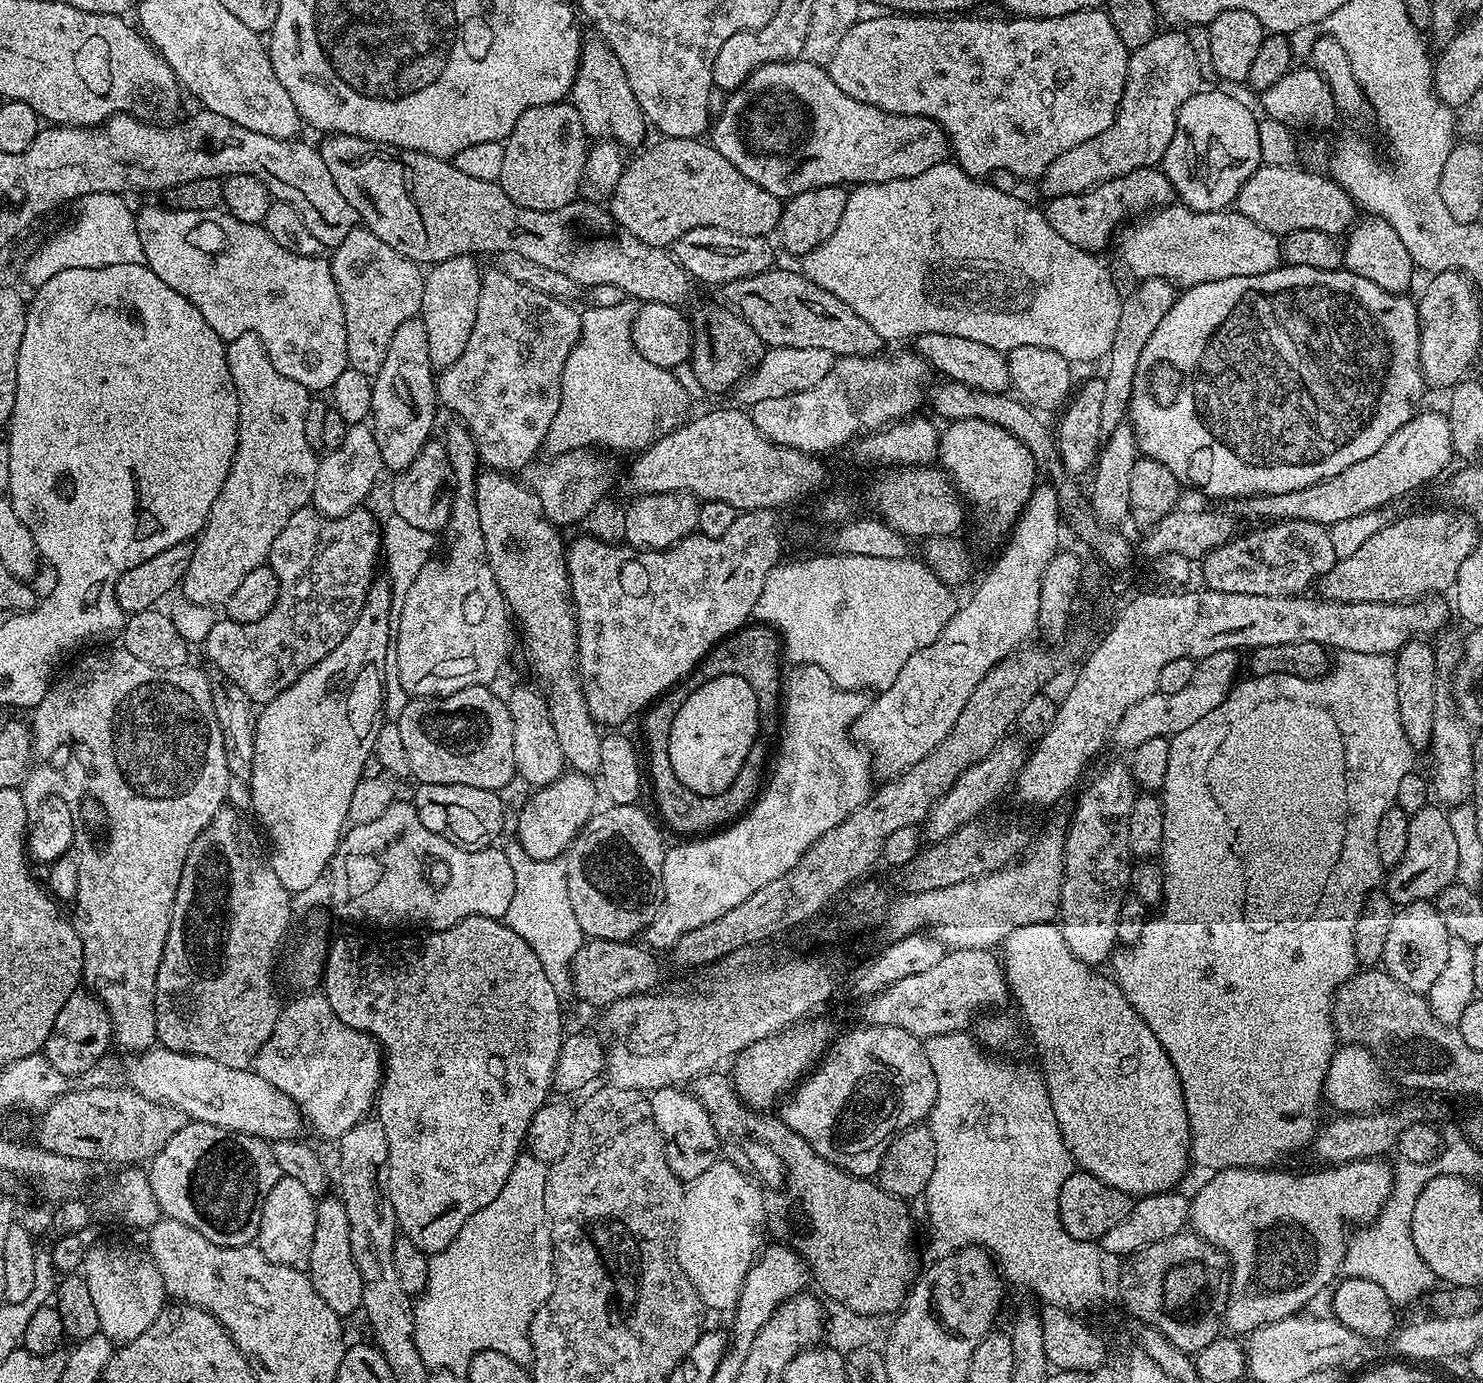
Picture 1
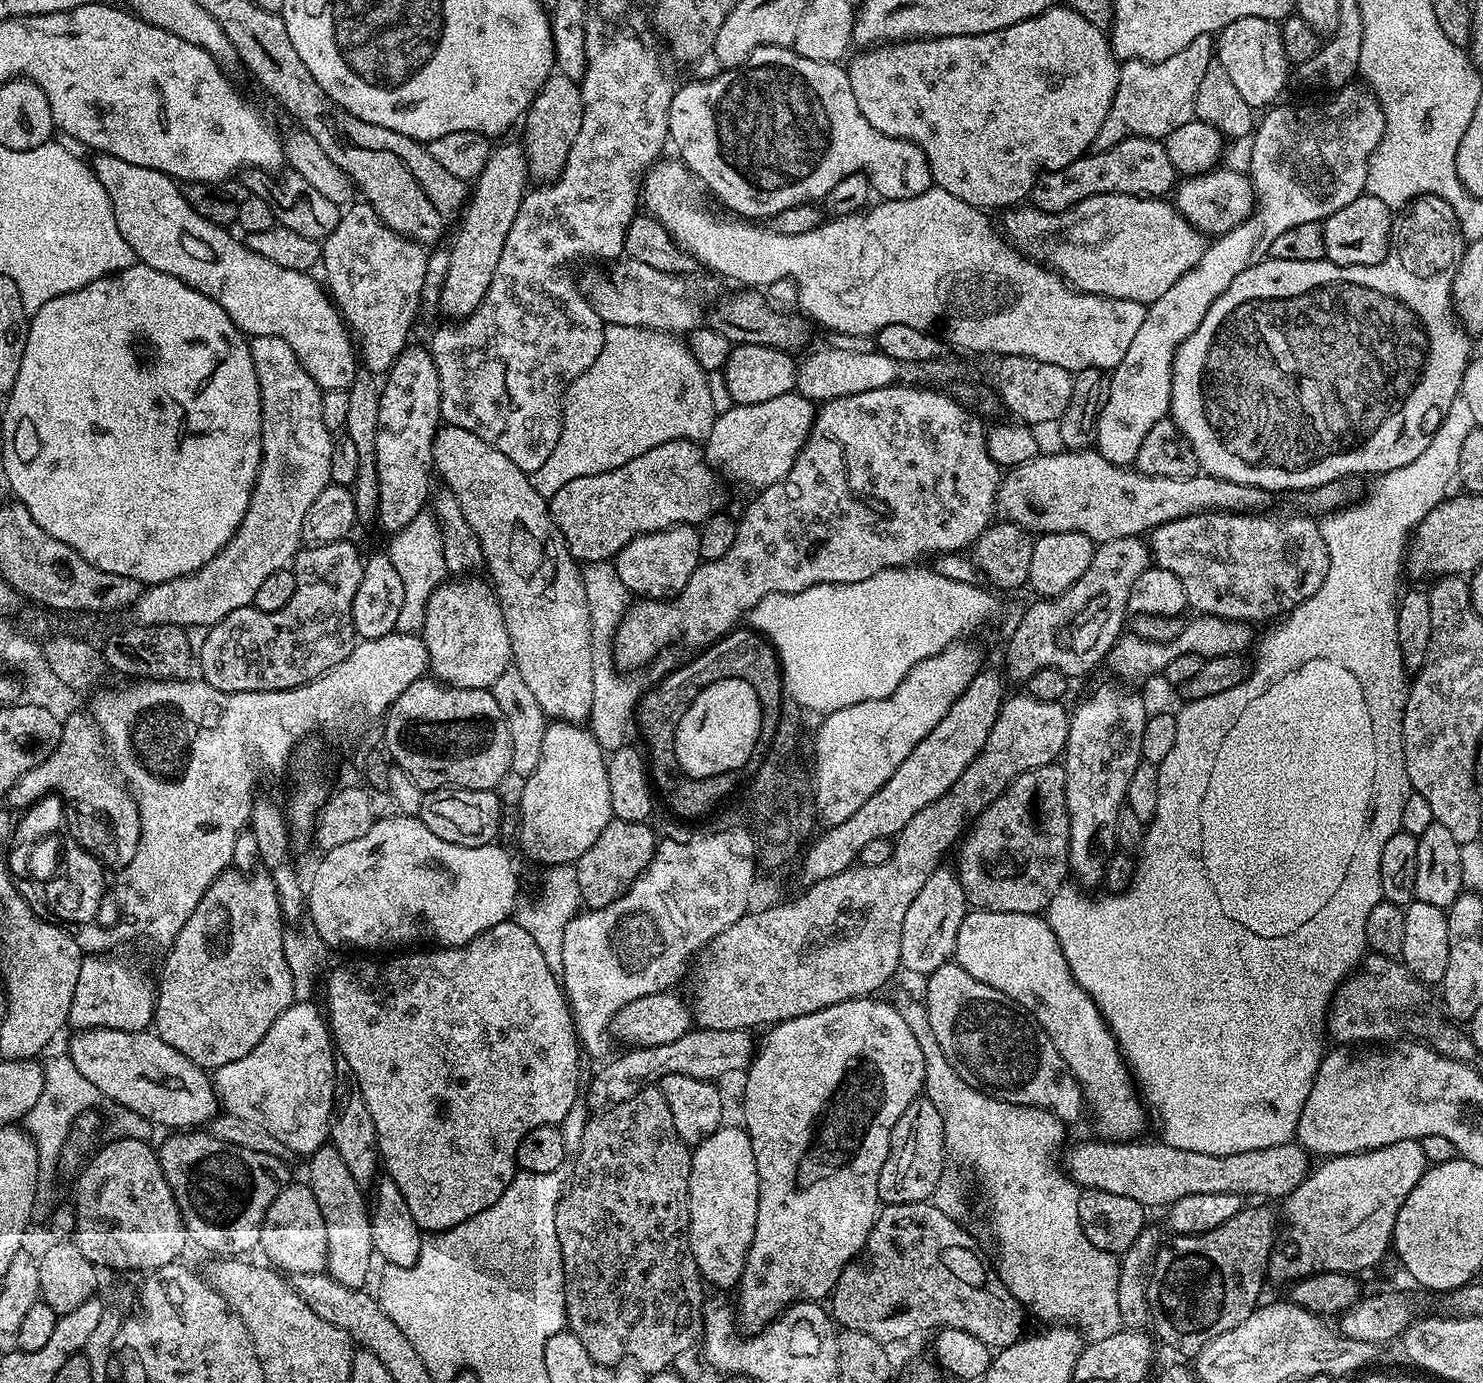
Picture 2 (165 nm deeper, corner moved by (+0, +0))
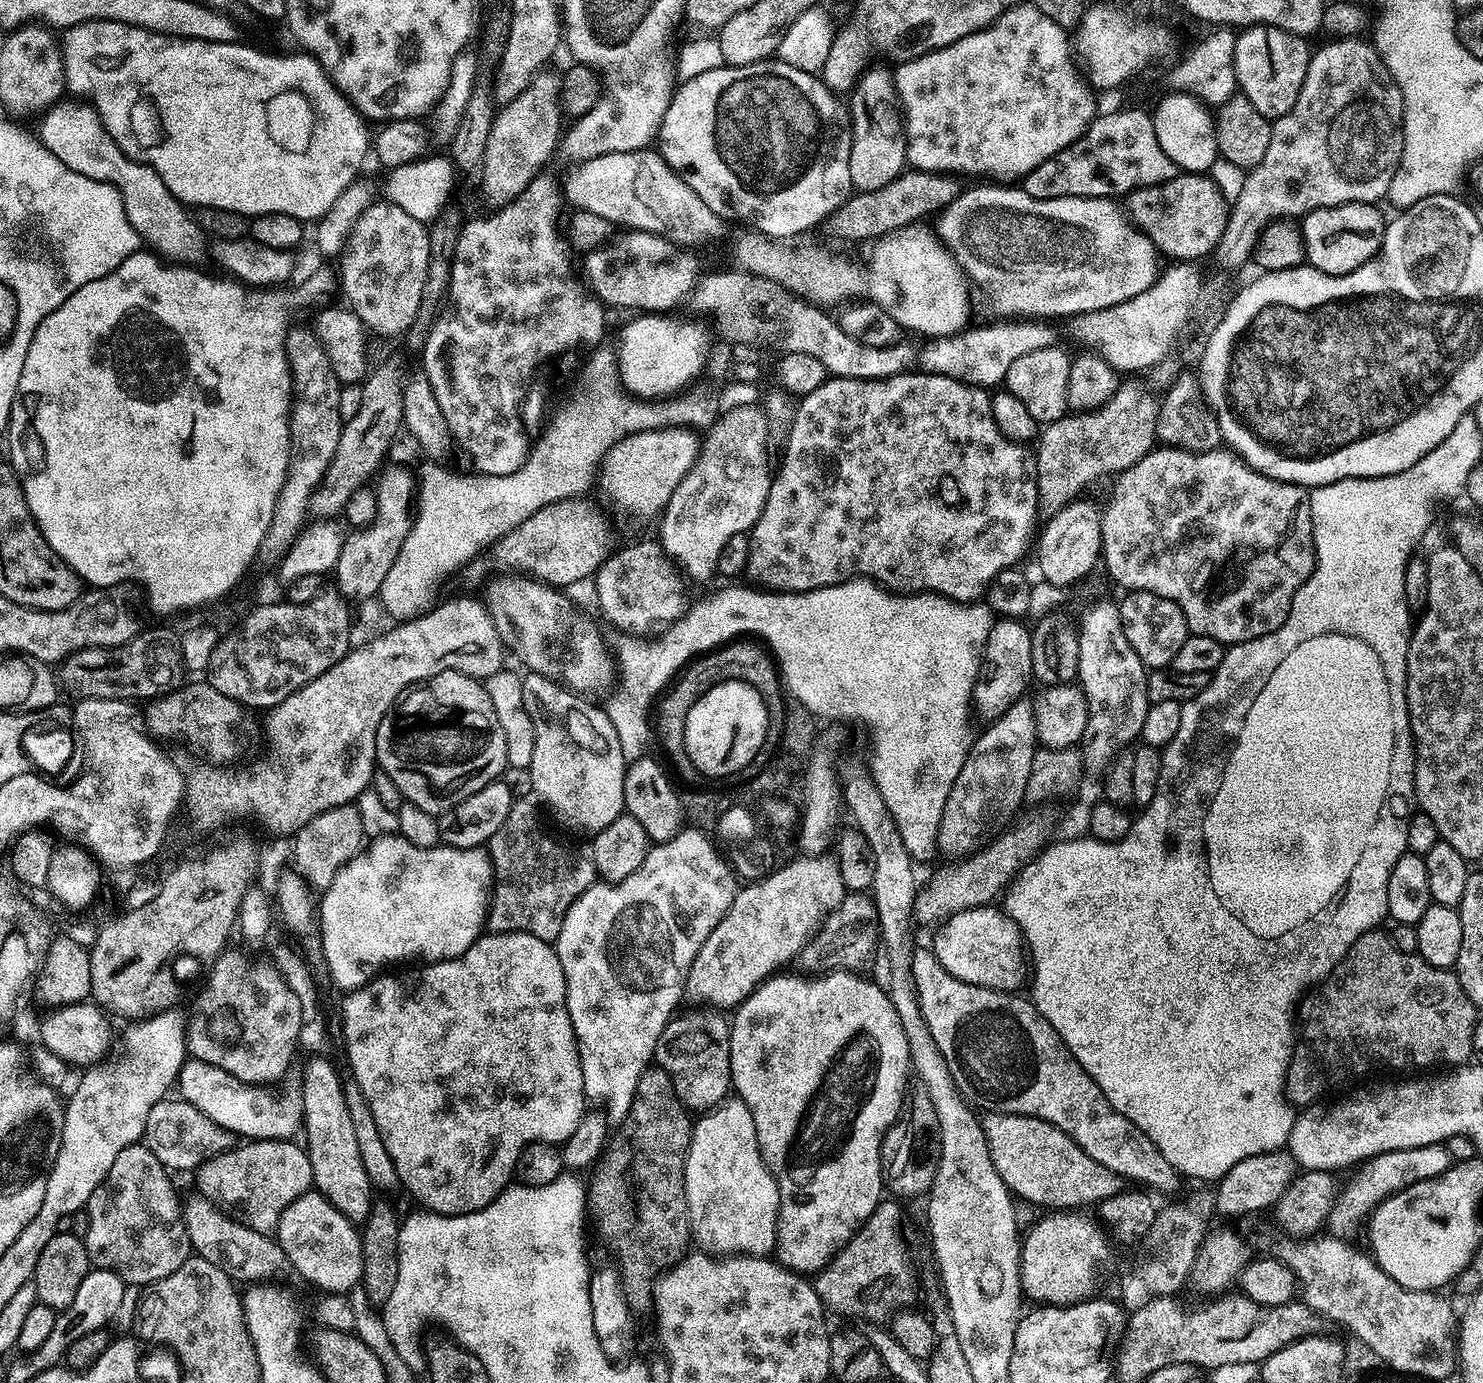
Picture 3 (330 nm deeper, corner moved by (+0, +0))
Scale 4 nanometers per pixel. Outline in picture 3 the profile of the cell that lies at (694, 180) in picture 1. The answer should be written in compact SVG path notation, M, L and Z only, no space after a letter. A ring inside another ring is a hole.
M905 171L886 186L882 186L882 190L849 195L848 201L842 207L825 217L822 230L832 240L875 241L887 232L923 221L923 216L935 217L943 212L950 206L950 202L960 197L962 185L959 183L961 181L955 175L943 172Z

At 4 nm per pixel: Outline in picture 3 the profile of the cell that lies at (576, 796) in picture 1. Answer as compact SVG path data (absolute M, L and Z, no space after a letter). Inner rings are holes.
M528 672L522 679L522 694L526 710L534 722L534 758L527 770L532 776L532 791L538 797L539 803L556 815L558 823L565 824L576 832L595 834L606 830L606 826L610 826L614 818L625 815L626 761L622 746L618 743L618 733L614 730L614 722L610 722L603 707L595 708L588 701L591 699L569 690L551 676Z

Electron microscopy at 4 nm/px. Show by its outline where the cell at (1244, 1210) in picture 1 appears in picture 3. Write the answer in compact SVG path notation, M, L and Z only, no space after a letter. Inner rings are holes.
M1443 1144L1418 1146L1410 1150L1390 1150L1377 1156L1371 1156L1351 1173L1348 1185L1341 1187L1336 1194L1328 1222L1327 1231L1331 1235L1349 1242L1355 1241L1355 1236L1361 1235L1366 1221L1376 1211L1376 1207L1395 1192L1401 1192L1410 1184L1417 1184L1420 1180L1429 1180L1440 1176L1450 1167L1448 1151Z

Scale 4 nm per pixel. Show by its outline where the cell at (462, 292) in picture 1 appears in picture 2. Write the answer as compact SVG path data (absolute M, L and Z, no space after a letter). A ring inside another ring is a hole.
M497 143L482 174L474 181L470 199L459 221L460 233L456 241L450 244L450 270L446 270L446 282L442 286L438 308L446 315L453 316L453 321L463 321L464 317L478 310L484 300L494 278L494 270L498 270L498 258L502 258L506 234L510 234L510 226L514 226L514 218L518 218L518 210L529 188L528 159L524 157L523 147L519 143Z

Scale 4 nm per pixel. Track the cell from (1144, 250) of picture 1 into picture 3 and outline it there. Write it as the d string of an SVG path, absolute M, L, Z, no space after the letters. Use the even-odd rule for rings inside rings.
M984 186L988 188L972 188L961 191L960 197L950 206L939 213L940 228L938 234L948 245L953 256L960 261L965 273L969 277L975 278L992 294L997 306L1010 318L1048 318L1044 316L1068 316L1075 318L1083 316L1086 312L1097 312L1106 310L1110 306L1118 306L1146 290L1153 284L1157 276L1162 271L1161 257L1158 255L1156 243L1153 242L1145 232L1140 231L1135 223L1130 219L1127 211L1120 208L1115 199L1099 196L1098 198L1082 198L1081 196L1067 196L1066 198L1050 198L1049 200L1039 200L1030 198L1023 187L1020 186ZM1157 256L1157 257L1156 257ZM1160 259L1160 260L1159 260ZM979 260L984 264L989 264L992 268L980 268Z

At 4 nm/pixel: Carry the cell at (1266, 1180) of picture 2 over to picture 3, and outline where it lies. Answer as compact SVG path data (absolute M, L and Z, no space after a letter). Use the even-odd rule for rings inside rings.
M990 1112L983 1117L984 1133L990 1150L990 1158L994 1162L994 1170L1002 1178L1013 1197L1029 1200L1032 1204L1041 1204L1044 1210L1084 1210L1087 1204L1099 1205L1101 1200L1125 1191L1126 1180L1114 1170L1102 1166L1102 1162L1094 1162L1074 1138L1070 1138L1058 1126L1046 1122L1037 1116L1022 1114L1006 1114L1005 1112Z

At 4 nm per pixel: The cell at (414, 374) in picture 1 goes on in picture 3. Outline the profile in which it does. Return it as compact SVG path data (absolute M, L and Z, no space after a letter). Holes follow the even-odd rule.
M390 464L379 473L374 484L376 490L374 518L368 523L367 528L349 531L338 554L338 562L334 569L334 577L336 576L334 588L349 602L366 600L379 593L382 582L386 582L386 573L390 570L390 566L394 566L394 558L398 558L398 550L406 534L410 534L412 529L414 505L418 500L417 477L413 469L411 472L400 464Z

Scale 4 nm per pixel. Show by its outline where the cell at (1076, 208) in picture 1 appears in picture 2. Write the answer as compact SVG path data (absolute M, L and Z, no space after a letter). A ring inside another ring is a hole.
M1128 136L1105 152L1092 150L1062 170L1043 172L1034 182L1030 200L1042 212L1066 212L1091 196L1103 196L1110 192L1168 194L1177 183L1176 167L1170 162L1168 149L1161 141L1148 140L1145 136Z

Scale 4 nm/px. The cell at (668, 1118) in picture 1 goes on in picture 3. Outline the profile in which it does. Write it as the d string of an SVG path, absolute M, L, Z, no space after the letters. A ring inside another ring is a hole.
M692 1010L686 1016L673 1015L656 1043L655 1063L666 1069L672 1079L674 1090L684 1107L692 1114L703 1114L723 1104L732 1088L732 1071L730 1070L730 1024L716 1010Z

